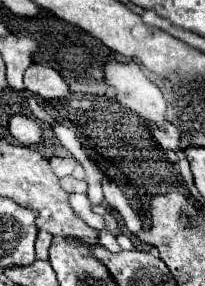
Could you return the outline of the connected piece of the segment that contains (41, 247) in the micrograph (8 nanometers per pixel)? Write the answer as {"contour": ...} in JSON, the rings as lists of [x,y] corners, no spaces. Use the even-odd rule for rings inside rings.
{"contour":[[[38,231],[38,239],[36,239],[36,259],[48,259],[48,249],[52,245],[54,237],[48,235],[46,231]]]}

